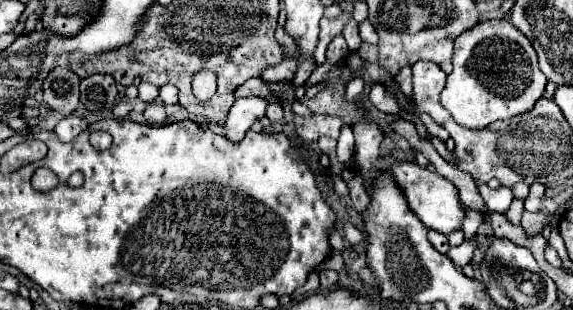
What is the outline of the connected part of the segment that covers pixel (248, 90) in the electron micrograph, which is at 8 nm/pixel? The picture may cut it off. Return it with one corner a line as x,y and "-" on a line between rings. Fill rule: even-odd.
259,77
249,79
247,83
243,83
243,85
235,91
235,99
251,97
251,95
265,95
267,99
271,99
271,103
273,103
273,101
279,101
279,99
275,97
275,93
273,93
273,91
263,83
263,79
259,79

